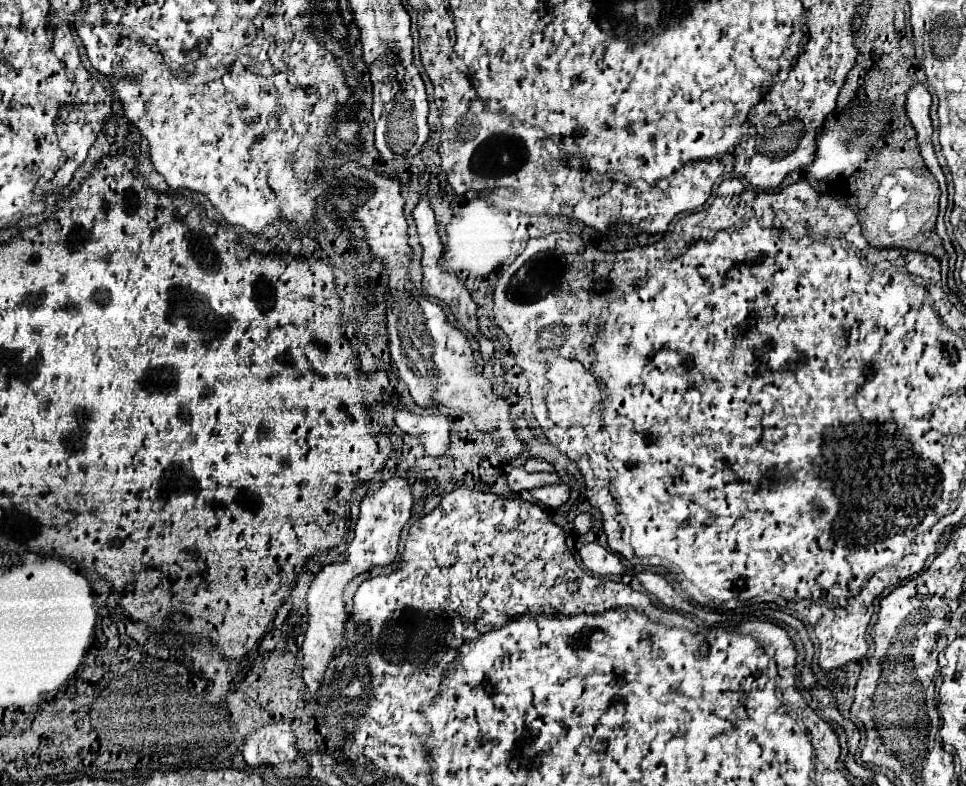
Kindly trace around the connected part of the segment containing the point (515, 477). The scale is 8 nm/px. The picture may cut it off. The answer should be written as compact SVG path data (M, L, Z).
M512 467L506 479L512 495L520 495L522 491L542 487L546 485L546 481L562 481L558 473L528 473L524 467Z

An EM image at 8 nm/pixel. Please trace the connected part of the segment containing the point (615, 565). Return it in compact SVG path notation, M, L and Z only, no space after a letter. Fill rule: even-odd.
M584 541L580 547L580 557L584 565L594 573L594 575L610 575L610 573L622 573L624 565L620 563L620 557L612 553L610 549L602 547L596 541Z

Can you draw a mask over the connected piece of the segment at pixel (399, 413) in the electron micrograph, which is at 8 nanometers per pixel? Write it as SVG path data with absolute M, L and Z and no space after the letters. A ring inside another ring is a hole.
M396 407L394 421L404 433L420 437L428 455L438 457L448 451L450 423L440 411L436 413L436 409L432 409L428 415L416 415L404 407Z

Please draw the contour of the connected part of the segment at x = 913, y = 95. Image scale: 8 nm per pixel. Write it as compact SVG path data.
M914 85L910 91L908 91L908 99L906 99L906 117L910 119L912 127L916 129L916 135L918 135L918 145L920 145L920 155L926 163L926 169L936 177L938 185L940 185L940 191L942 191L942 197L940 197L940 213L938 213L938 221L936 221L936 231L946 231L946 225L944 225L944 211L946 211L946 197L948 197L948 191L946 191L946 177L942 173L942 167L938 165L938 159L934 155L934 147L932 147L932 121L930 121L930 115L928 115L928 109L930 109L930 93L926 91L924 85Z

